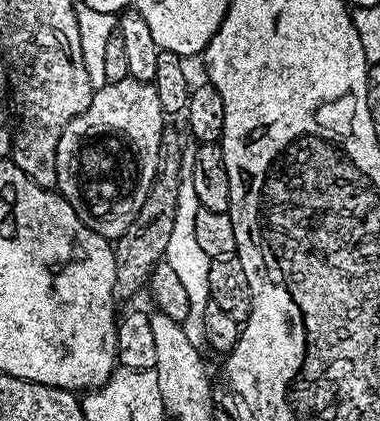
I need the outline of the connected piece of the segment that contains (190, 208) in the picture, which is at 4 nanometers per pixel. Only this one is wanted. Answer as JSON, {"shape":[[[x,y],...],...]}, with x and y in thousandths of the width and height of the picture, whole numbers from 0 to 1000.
{"shape":[[[492,340],[482,347],[476,428],[466,454],[463,523],[455,525],[453,561],[445,563],[429,615],[463,646],[497,708],[497,741],[479,767],[487,800],[505,812],[511,824],[532,827],[539,819],[539,729],[555,713],[555,698],[550,696],[550,629],[555,615],[545,601],[532,599],[532,589],[524,587],[518,563],[511,556],[511,527],[518,525],[518,506],[529,494],[518,458],[511,456],[508,390],[516,354],[518,344],[508,340]]]}

